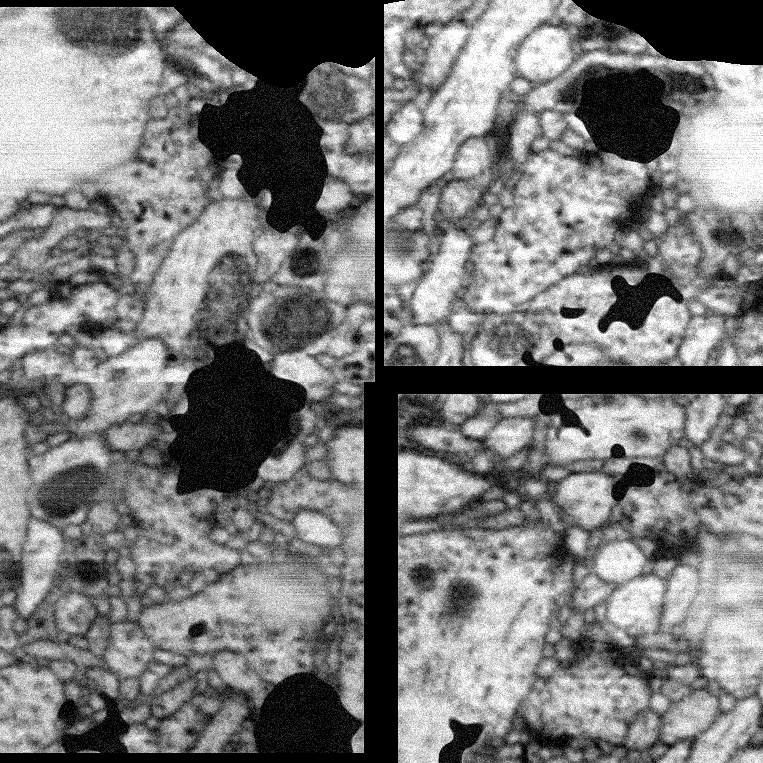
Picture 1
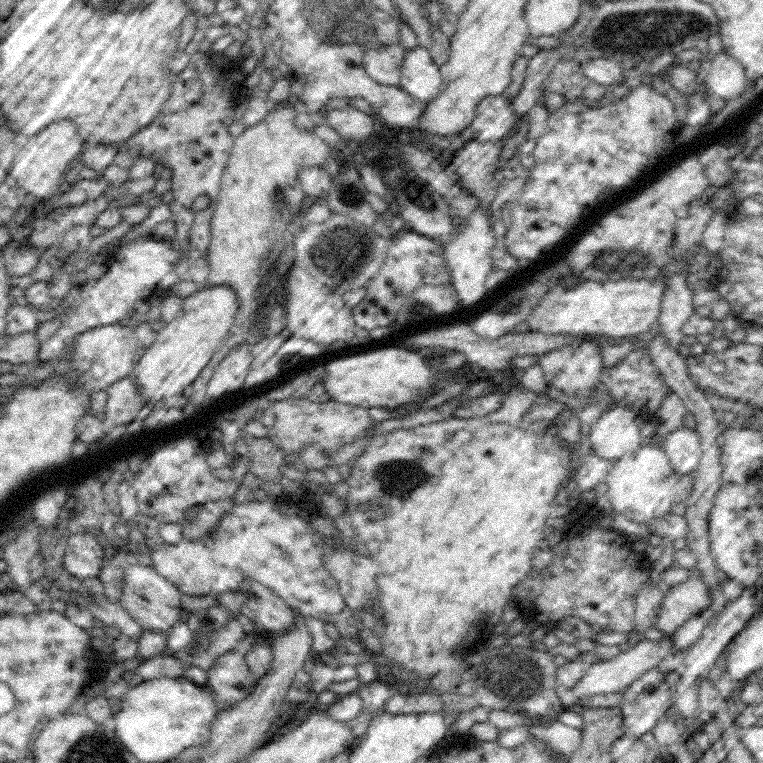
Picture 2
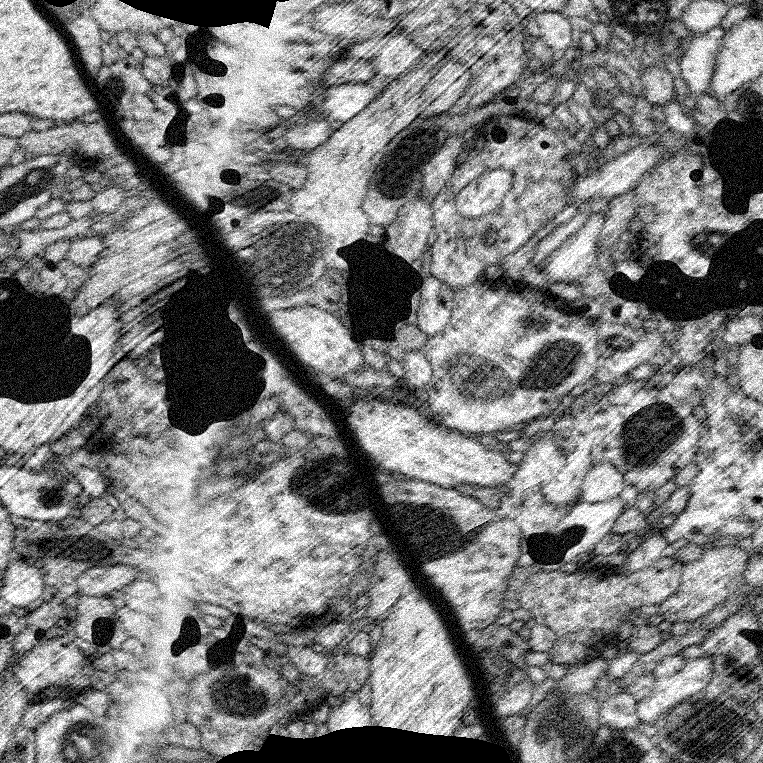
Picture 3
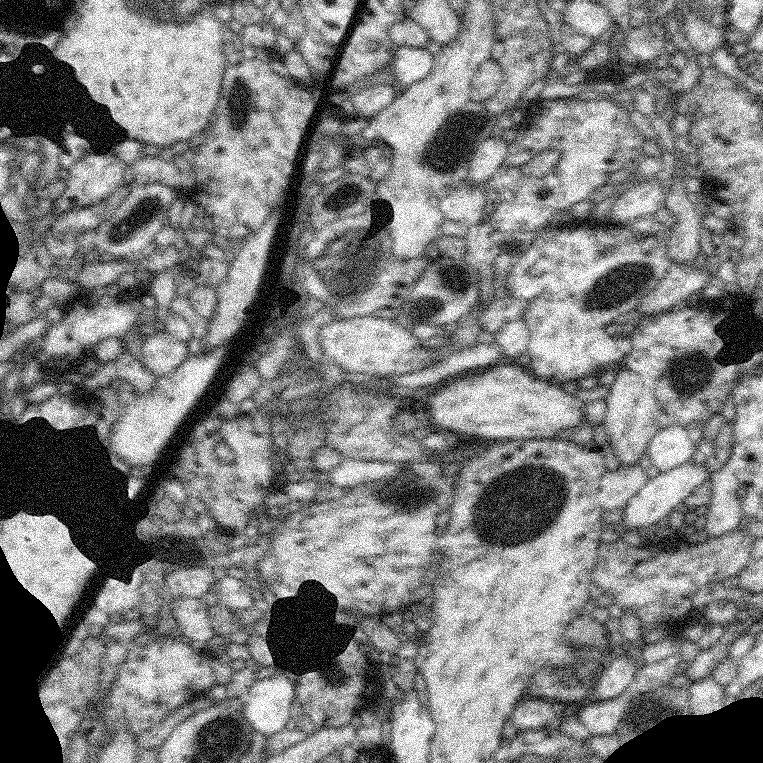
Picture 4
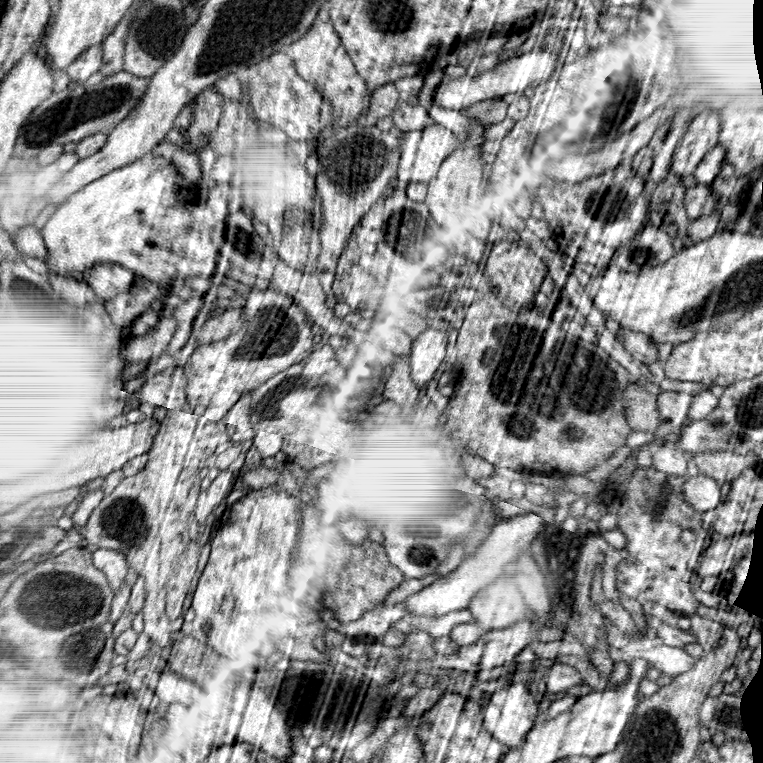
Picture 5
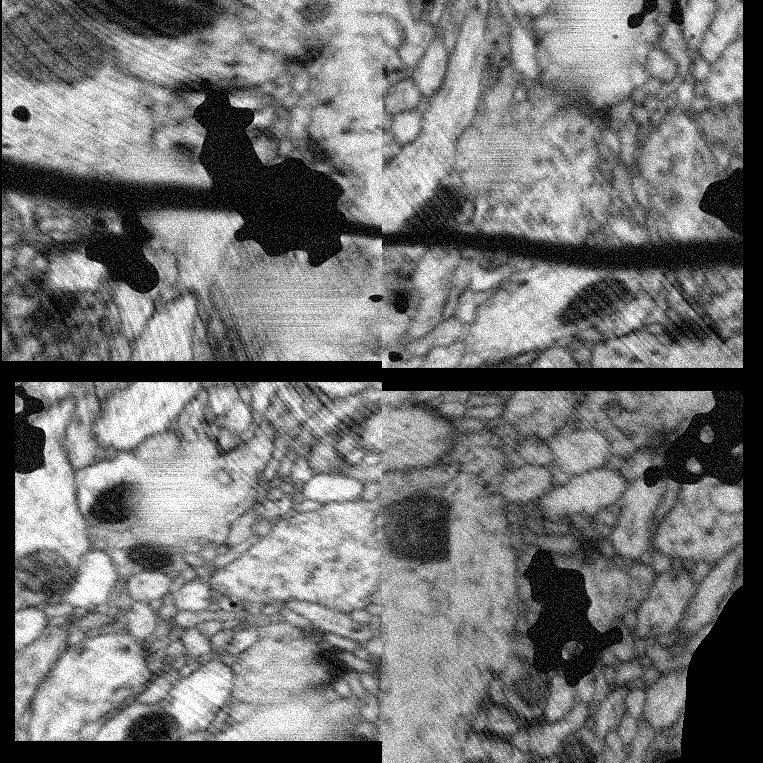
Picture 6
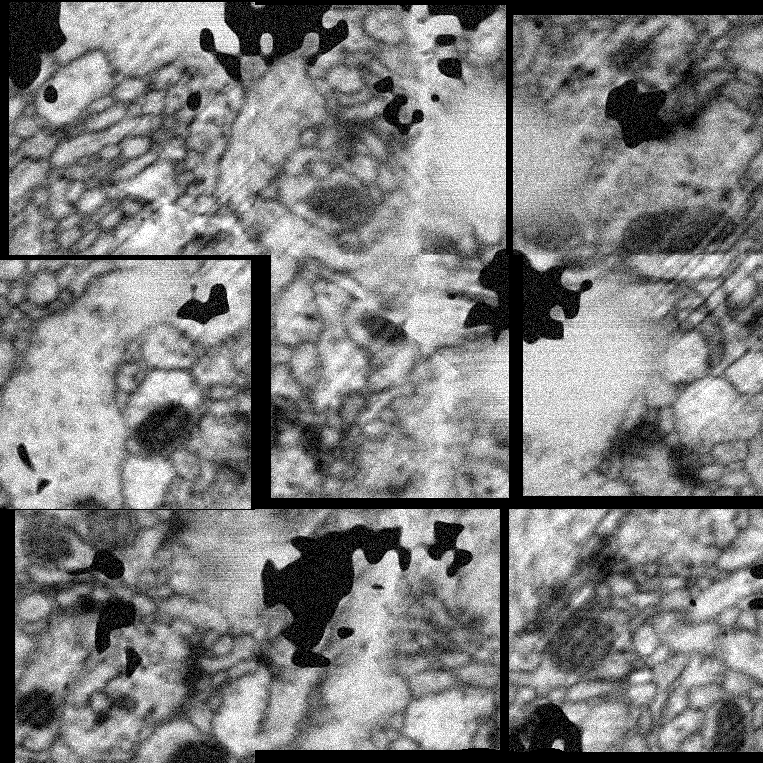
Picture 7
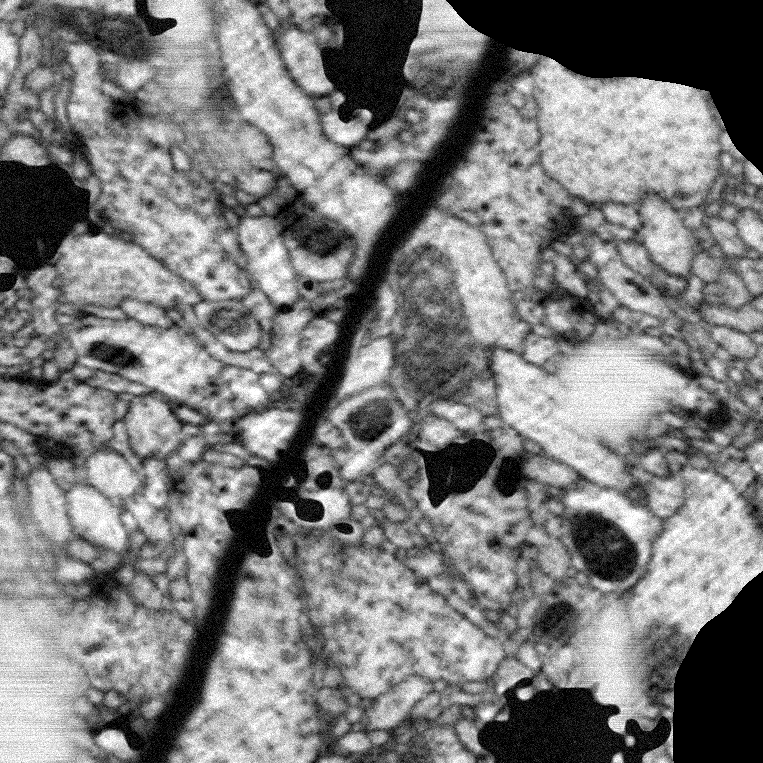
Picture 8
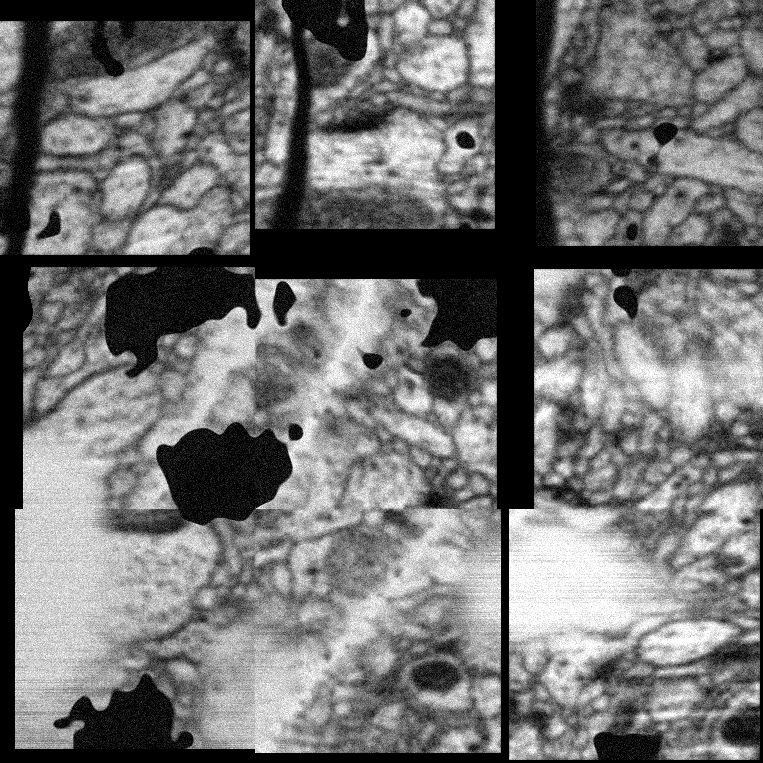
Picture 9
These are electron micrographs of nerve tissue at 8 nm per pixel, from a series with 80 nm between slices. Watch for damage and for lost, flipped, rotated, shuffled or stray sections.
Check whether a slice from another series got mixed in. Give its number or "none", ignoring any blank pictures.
5

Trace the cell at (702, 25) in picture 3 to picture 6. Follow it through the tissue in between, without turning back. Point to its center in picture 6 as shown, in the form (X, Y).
(697, 15)

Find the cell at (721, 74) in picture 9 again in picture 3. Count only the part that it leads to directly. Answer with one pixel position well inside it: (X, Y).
(708, 583)

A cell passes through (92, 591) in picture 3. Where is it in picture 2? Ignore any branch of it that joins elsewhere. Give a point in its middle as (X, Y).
(83, 556)

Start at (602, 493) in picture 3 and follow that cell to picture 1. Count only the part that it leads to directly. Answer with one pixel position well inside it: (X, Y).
(617, 562)

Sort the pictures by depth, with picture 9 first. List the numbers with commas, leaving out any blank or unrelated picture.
9, 7, 2, 1, 8, 6, 4, 3

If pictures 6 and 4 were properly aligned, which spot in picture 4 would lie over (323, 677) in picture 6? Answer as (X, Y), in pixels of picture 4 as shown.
(363, 690)

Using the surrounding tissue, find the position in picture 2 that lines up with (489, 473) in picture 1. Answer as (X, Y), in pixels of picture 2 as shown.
(468, 362)

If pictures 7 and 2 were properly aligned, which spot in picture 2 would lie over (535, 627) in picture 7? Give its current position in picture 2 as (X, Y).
(464, 655)

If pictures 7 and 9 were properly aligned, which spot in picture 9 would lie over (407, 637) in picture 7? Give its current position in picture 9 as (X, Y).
(743, 467)

